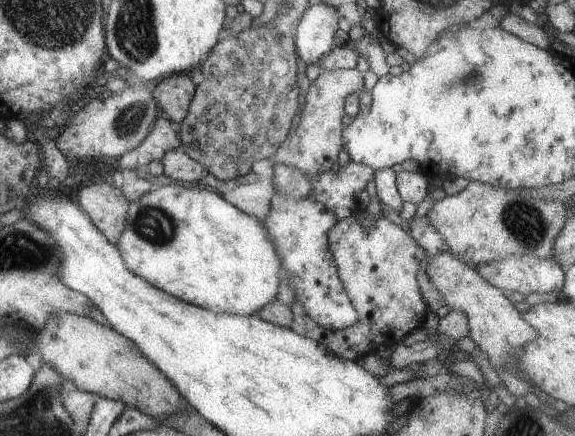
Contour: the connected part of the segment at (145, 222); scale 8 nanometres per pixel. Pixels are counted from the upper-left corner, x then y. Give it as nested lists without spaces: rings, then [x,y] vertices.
[[[173,183],[157,186],[140,200],[128,202],[126,223],[115,246],[130,272],[170,296],[211,312],[251,316],[272,300],[277,300],[282,281],[280,258],[274,244],[266,238],[268,234],[262,221],[228,204],[219,192],[192,186],[183,188]]]

